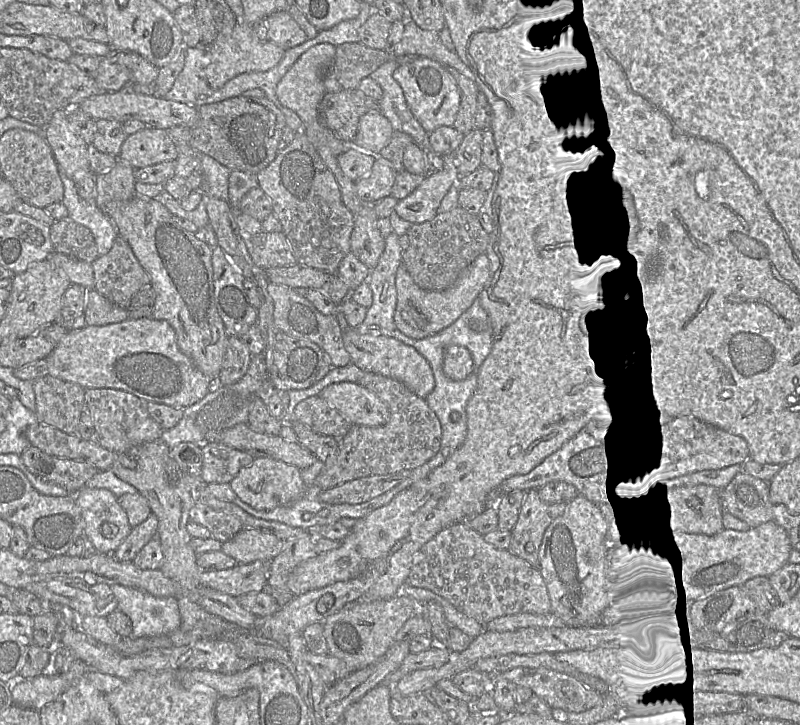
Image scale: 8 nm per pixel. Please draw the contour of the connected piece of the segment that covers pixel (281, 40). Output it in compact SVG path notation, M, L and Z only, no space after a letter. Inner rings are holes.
M288 11L275 12L267 17L268 40L289 50L308 40L307 34Z

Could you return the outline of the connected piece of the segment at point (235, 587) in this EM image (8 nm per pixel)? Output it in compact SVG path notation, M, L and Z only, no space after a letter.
M257 560L250 564L237 564L221 571L201 571L201 587L239 598L241 595L268 589L269 562Z

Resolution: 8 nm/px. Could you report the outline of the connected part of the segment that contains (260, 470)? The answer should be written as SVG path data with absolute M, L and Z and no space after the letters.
M269 457L254 458L249 466L238 472L229 485L243 502L261 511L293 503L304 495L307 488L299 468Z

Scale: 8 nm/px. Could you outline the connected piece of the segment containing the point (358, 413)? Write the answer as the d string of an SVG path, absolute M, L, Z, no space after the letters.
M333 383L319 396L351 425L383 426L390 419L387 403L376 392L358 383Z

